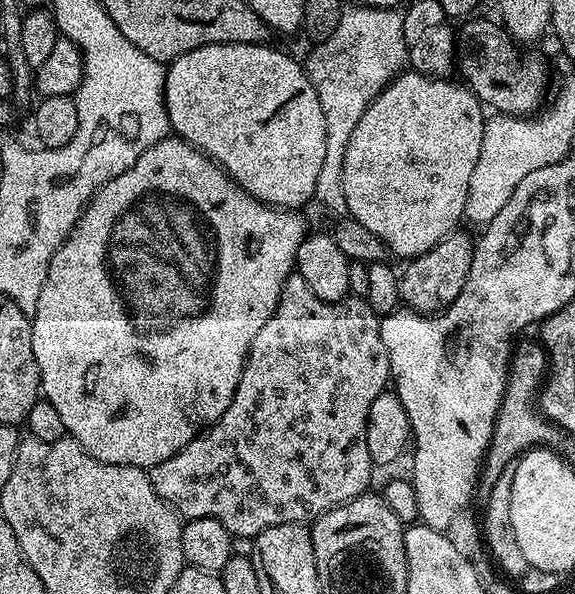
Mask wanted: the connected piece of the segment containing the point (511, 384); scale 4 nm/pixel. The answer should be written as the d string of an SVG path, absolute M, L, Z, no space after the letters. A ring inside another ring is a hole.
M517 339L512 349L512 359L508 361L508 377L504 383L502 402L494 422L492 434L498 434L502 422L502 432L510 432L518 442L524 444L524 453L531 452L537 446L548 446L558 436L557 429L542 415L538 407L538 397L548 375L548 351L539 339Z

